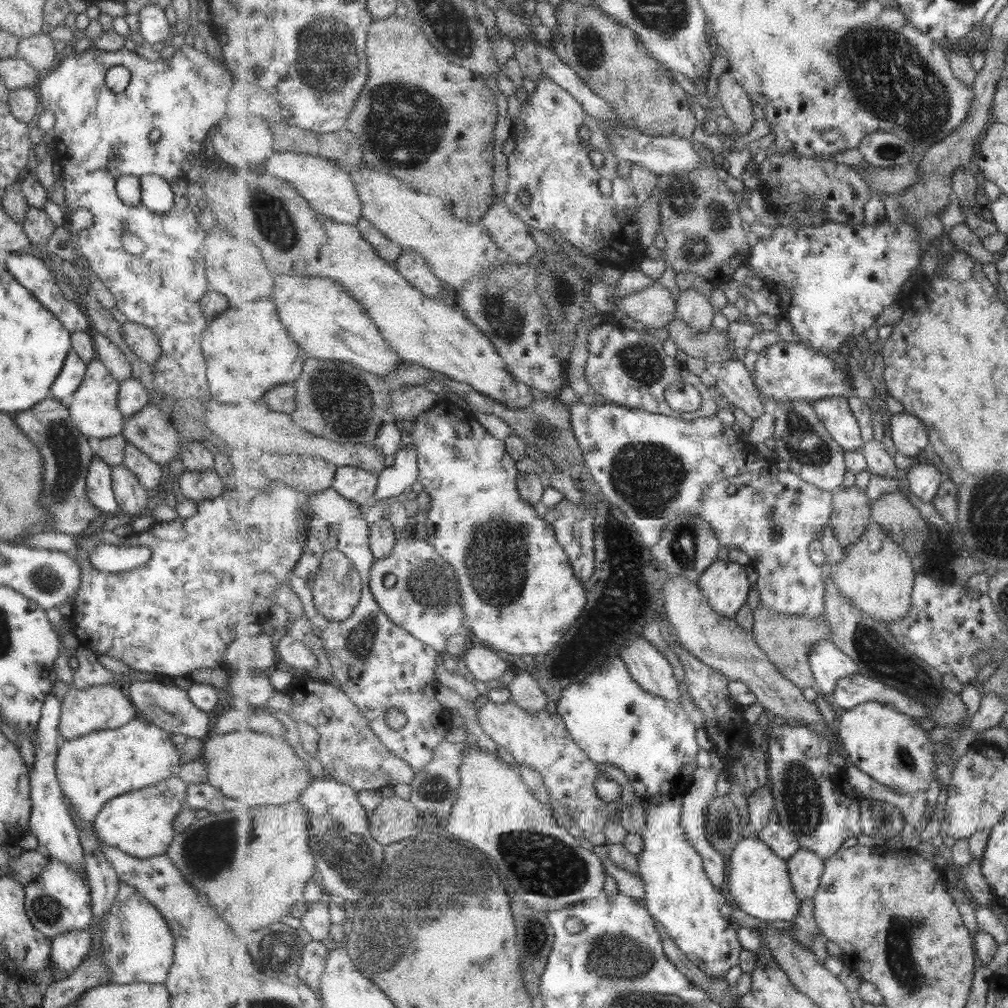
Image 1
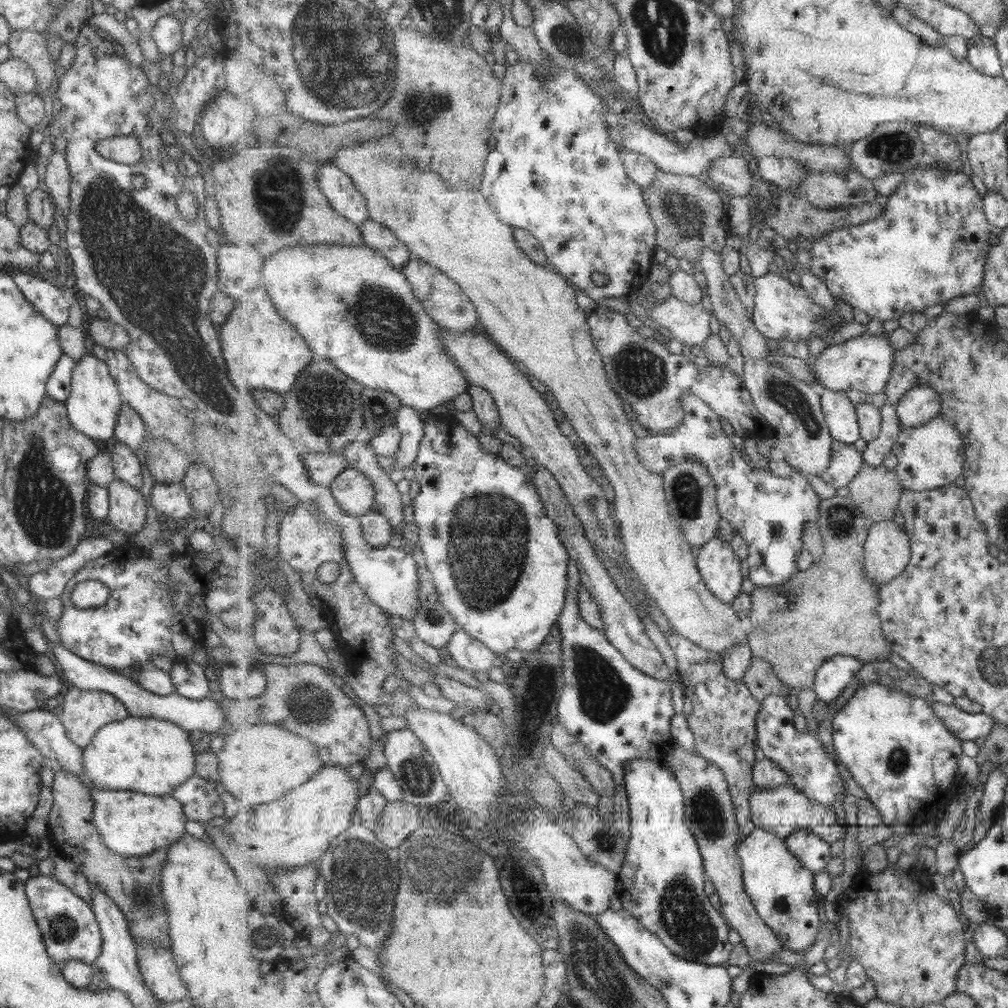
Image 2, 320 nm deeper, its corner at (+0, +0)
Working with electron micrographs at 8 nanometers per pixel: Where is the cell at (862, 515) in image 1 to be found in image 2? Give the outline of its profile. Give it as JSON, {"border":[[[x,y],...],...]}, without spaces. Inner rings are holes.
{"border":[[[835,495],[821,501],[816,523],[824,542],[824,557],[814,561],[807,570],[800,570],[786,583],[756,587],[750,594],[753,608],[749,616],[752,625],[748,634],[749,648],[754,657],[767,660],[776,676],[795,690],[813,690],[821,666],[835,656],[853,656],[867,664],[892,653],[880,617],[880,587],[868,577],[864,567],[864,546],[872,518],[865,516],[850,496]]]}

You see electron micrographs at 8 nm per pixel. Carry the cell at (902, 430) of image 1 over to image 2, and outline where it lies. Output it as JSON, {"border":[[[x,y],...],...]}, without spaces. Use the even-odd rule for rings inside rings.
{"border":[[[930,384],[910,388],[895,404],[903,427],[914,427],[941,414],[940,394]]]}

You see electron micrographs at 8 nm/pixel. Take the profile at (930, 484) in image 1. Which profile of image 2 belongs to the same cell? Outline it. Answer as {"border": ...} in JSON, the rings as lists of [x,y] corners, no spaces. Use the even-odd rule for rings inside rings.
{"border":[[[941,414],[914,427],[902,427],[898,442],[894,444],[892,453],[898,459],[895,466],[898,481],[907,489],[934,489],[951,484],[964,476],[965,450],[960,430]]]}

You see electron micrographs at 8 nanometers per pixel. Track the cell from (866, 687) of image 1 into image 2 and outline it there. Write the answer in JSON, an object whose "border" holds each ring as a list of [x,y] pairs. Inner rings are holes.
{"border":[[[930,700],[935,716],[961,740],[987,738],[993,732],[995,720],[987,714],[972,714],[955,704],[945,705]]]}

